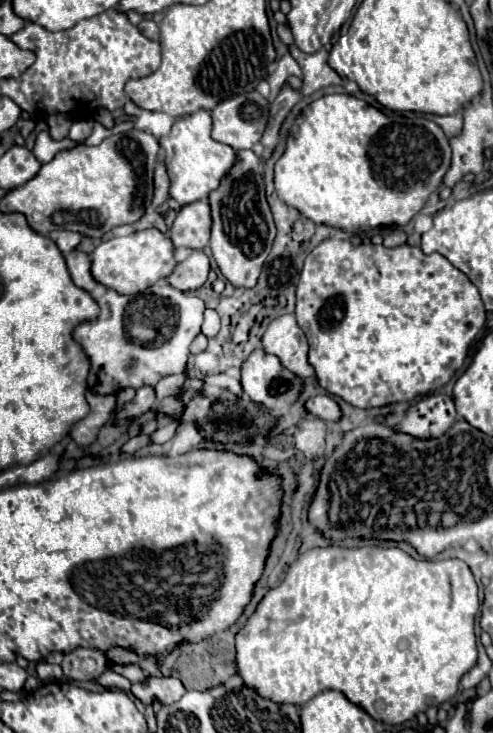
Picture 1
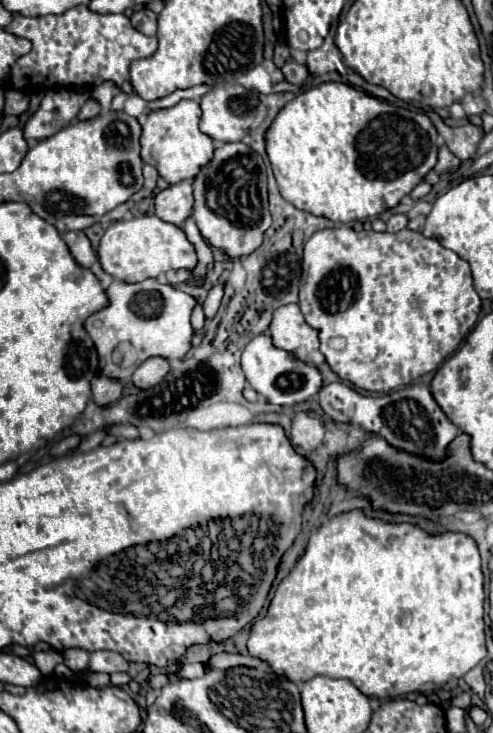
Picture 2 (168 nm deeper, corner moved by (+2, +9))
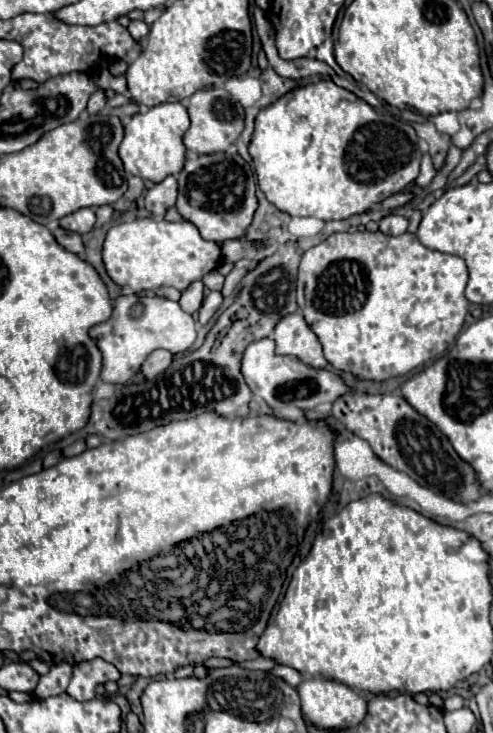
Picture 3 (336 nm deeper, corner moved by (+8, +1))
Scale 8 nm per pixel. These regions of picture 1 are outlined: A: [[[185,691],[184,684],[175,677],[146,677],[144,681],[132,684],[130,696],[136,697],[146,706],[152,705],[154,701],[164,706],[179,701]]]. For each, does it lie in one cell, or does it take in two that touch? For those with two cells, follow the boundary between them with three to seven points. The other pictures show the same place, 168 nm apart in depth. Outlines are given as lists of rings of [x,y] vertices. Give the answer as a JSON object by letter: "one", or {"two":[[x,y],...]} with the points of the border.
{"A":"one"}

